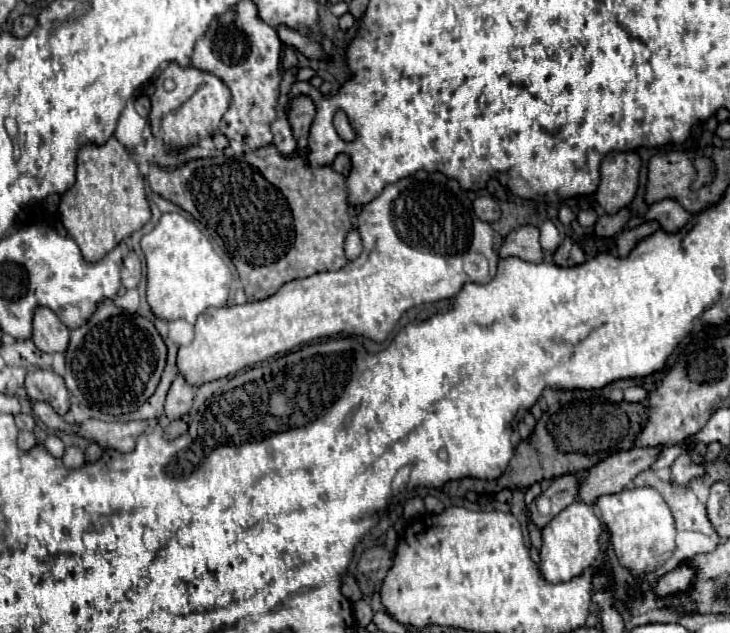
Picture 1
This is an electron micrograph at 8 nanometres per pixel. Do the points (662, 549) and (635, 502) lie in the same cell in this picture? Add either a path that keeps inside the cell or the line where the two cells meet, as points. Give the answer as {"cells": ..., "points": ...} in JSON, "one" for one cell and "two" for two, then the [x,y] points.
{"cells":"one","points":[[663,528],[648,503]]}

